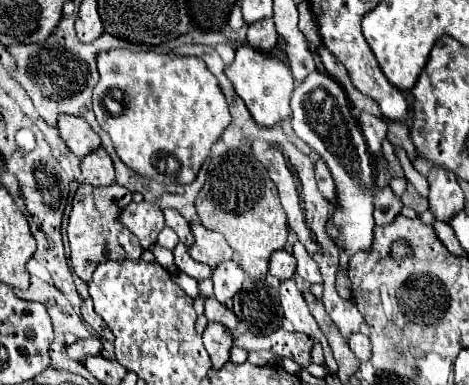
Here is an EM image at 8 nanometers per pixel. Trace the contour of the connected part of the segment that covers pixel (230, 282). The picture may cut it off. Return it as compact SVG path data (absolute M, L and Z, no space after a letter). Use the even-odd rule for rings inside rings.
M227 260L219 266L213 268L213 296L225 304L227 300L231 300L235 296L235 292L239 292L243 280L245 280L245 272L239 264L235 264L233 260Z

